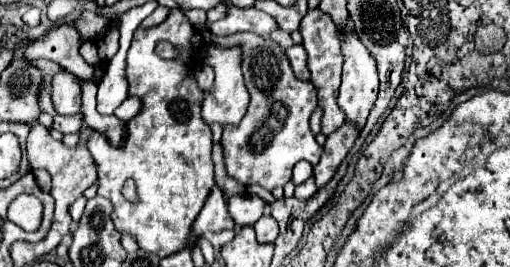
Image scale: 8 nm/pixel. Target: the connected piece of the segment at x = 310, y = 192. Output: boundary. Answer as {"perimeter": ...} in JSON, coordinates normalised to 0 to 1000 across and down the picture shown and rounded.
{"perimeter":[[[612,659],[612,667],[604,667],[596,689],[584,689],[584,697],[580,697],[576,734],[580,734],[580,742],[588,742],[588,749],[604,749],[604,742],[612,742],[612,734],[616,734],[616,719],[620,719],[620,712],[624,712],[624,697],[620,697],[616,659]]]}

